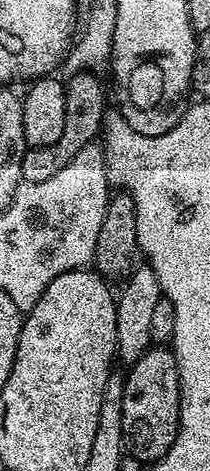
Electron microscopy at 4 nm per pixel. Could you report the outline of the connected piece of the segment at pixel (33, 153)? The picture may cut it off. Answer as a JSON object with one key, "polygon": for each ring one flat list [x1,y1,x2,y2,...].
{"polygon":[[83,72,69,75,66,82,66,115,64,116,64,132,56,144,47,146,31,146,22,160,21,181,39,182,56,176,60,168,64,168,89,142,95,141,103,133,104,119,108,113,106,107,106,90,97,78,97,73]]}

